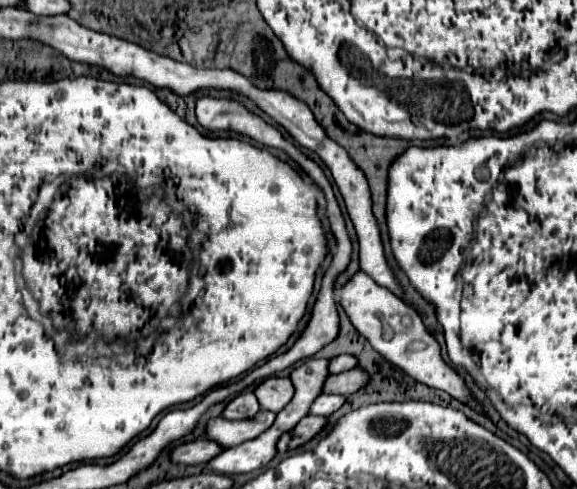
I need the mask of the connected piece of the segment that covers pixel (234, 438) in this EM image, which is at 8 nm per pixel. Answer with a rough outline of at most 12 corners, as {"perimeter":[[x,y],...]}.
{"perimeter":[[276,413],[256,417],[208,419],[204,439],[224,449],[264,433]]}

